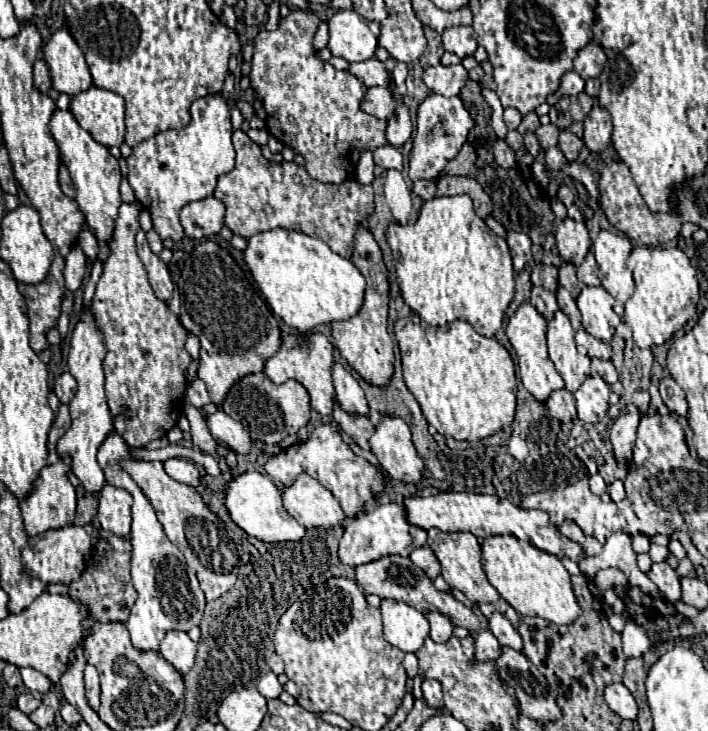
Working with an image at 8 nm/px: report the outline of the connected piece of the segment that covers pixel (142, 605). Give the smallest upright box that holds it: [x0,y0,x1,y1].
[98,433,204,651]

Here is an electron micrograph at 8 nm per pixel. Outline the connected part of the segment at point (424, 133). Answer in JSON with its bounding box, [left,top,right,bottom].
[408,93,474,181]

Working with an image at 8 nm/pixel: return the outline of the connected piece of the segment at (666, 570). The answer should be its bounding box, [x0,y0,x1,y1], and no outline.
[646,563,680,601]

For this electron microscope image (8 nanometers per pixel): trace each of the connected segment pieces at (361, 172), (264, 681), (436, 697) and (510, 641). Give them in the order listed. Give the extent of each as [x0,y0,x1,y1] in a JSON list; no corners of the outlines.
[[356,149,374,183],[258,671,282,701],[422,679,442,707],[488,613,522,651]]

